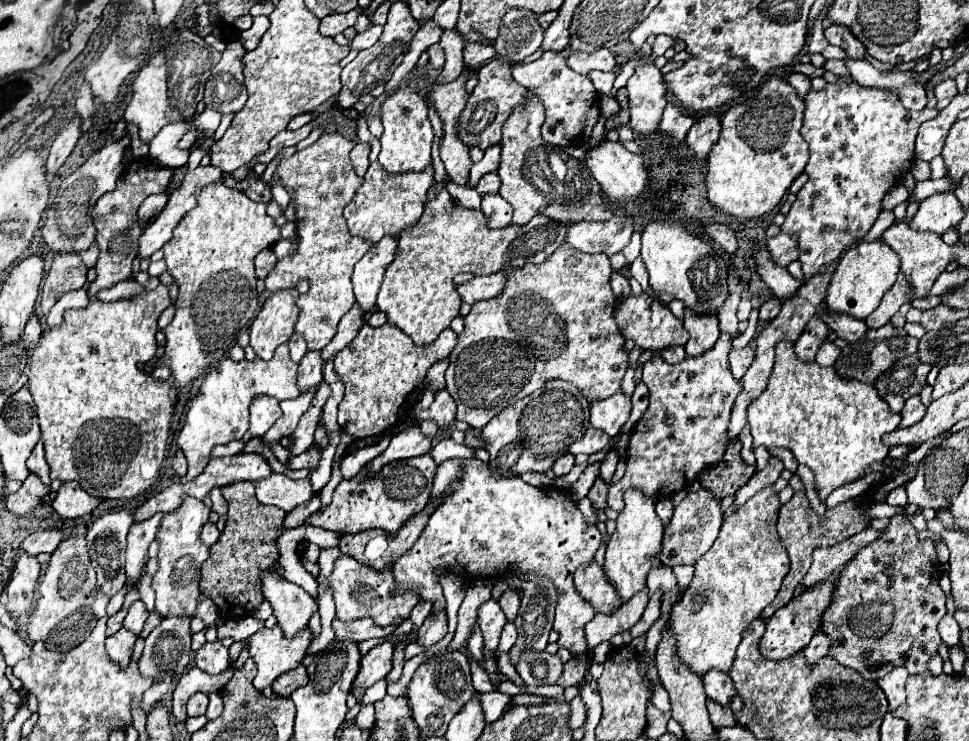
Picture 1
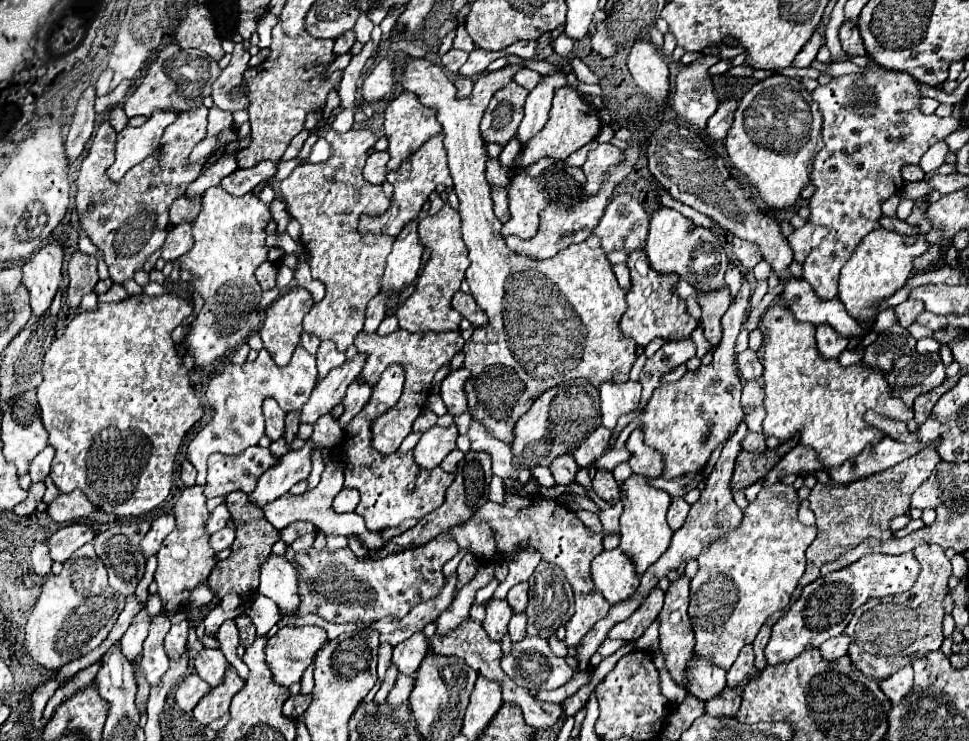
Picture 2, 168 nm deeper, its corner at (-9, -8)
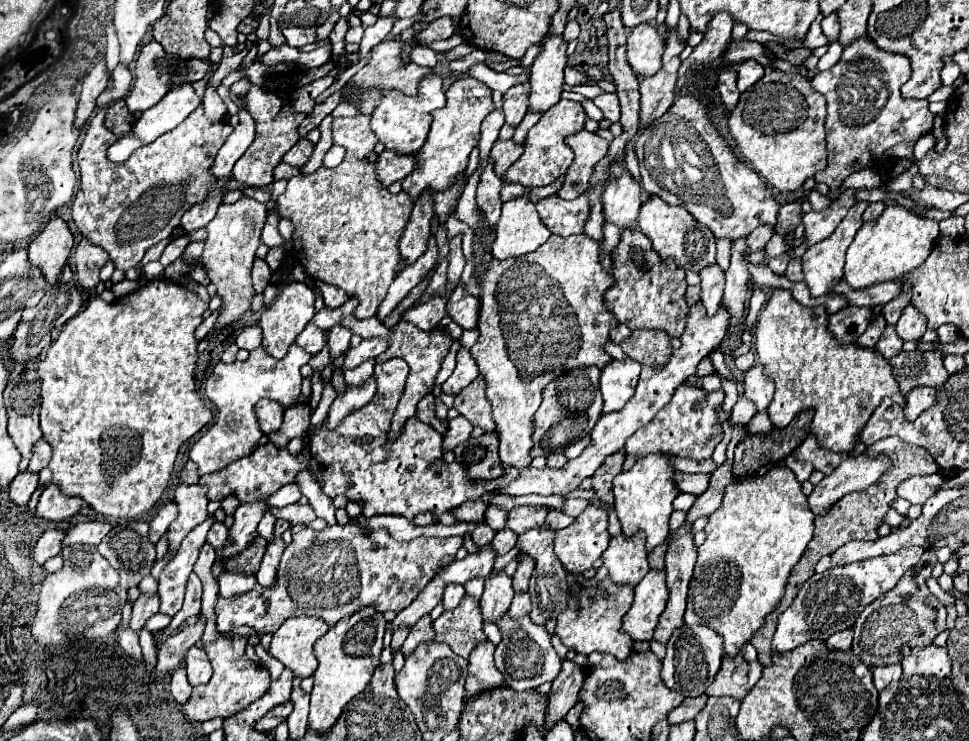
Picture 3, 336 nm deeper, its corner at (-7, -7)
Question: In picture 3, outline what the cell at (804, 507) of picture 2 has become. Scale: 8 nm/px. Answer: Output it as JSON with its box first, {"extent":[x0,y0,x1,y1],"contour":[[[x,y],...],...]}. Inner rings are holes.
{"extent":[809,453,889,515],"contour":[[[865,453],[859,457],[845,455],[841,465],[827,475],[819,485],[815,485],[809,495],[809,507],[815,515],[825,515],[833,503],[845,497],[851,491],[863,491],[871,483],[875,483],[889,467],[889,459],[885,455],[877,459],[869,459]]]}

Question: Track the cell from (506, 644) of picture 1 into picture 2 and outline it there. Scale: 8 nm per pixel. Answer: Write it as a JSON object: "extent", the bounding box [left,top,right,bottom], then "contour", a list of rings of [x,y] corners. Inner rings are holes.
{"extent":[509,614,527,642],"contour":[[[513,614],[511,622],[509,622],[509,636],[511,636],[513,642],[519,642],[519,640],[523,640],[527,636],[525,622],[527,622],[525,614]]]}

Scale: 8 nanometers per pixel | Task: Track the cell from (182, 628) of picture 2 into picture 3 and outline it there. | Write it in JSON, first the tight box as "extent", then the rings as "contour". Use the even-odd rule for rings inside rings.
{"extent":[169,573,201,631],"contour":[[[191,573],[191,575],[189,575],[189,581],[187,581],[185,603],[183,603],[181,611],[171,619],[169,629],[177,631],[177,629],[183,625],[183,621],[185,621],[187,617],[191,617],[191,615],[197,615],[199,609],[201,609],[201,581],[197,579],[195,573]]]}

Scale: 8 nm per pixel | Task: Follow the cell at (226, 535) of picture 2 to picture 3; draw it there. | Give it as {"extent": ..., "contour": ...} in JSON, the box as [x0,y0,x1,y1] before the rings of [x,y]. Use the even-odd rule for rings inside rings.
{"extent":[207,521,227,551],"contour":[[[215,521],[213,527],[211,527],[211,531],[207,533],[207,543],[209,543],[215,551],[219,551],[219,549],[225,545],[225,541],[227,541],[227,527],[225,527],[225,523]]]}

